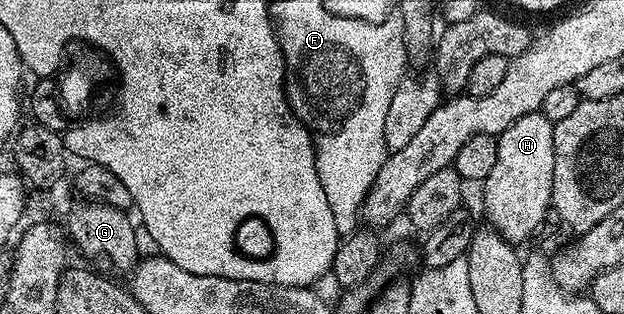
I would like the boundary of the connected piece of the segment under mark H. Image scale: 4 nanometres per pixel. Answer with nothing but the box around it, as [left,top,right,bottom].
[481,110,555,245]

